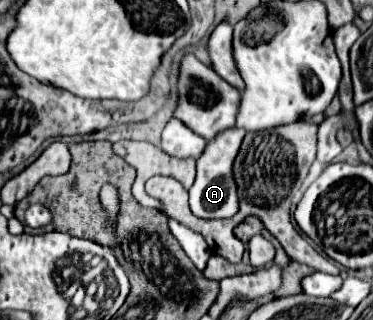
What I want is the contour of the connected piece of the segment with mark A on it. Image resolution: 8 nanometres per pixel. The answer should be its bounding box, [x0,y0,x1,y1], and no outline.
[190,126,246,218]

